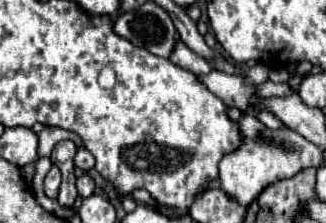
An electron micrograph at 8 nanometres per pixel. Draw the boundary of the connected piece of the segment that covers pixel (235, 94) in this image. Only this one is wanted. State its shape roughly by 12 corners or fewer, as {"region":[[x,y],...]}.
{"region":[[263,64],[245,78],[211,70],[199,76],[225,106],[249,108],[255,86],[267,80]]}

